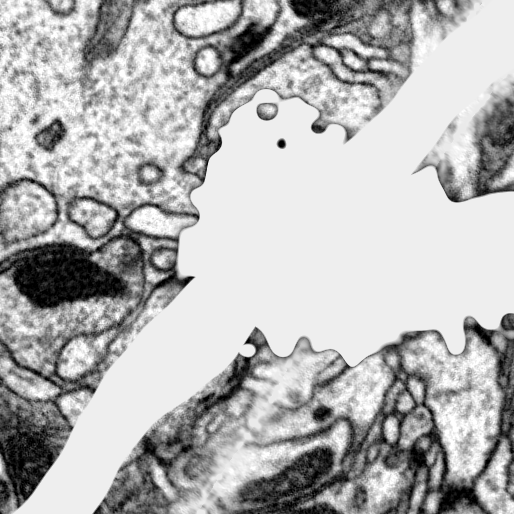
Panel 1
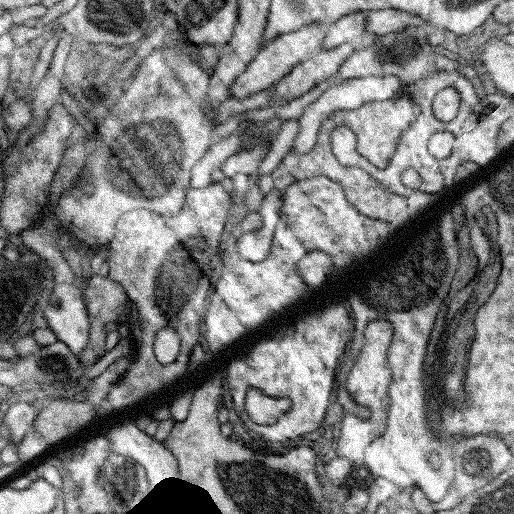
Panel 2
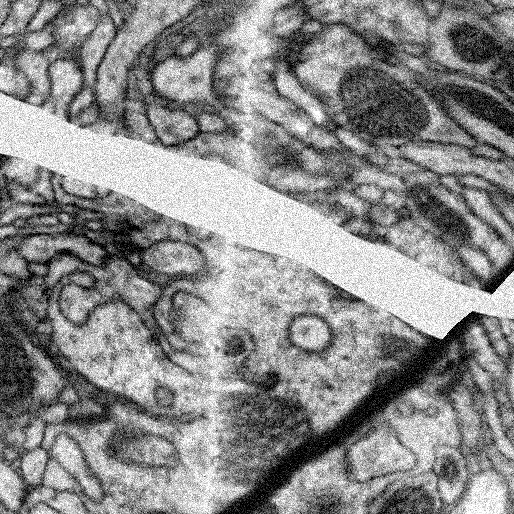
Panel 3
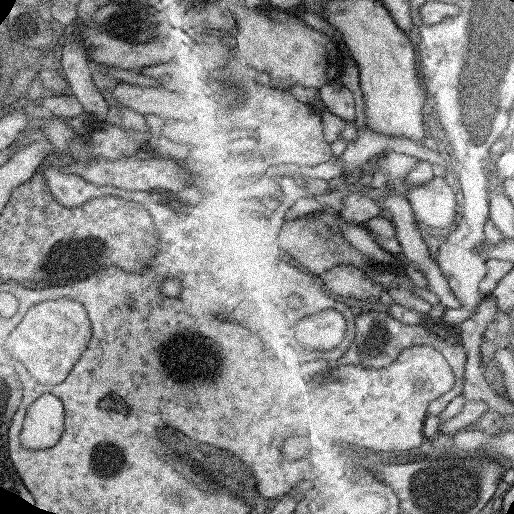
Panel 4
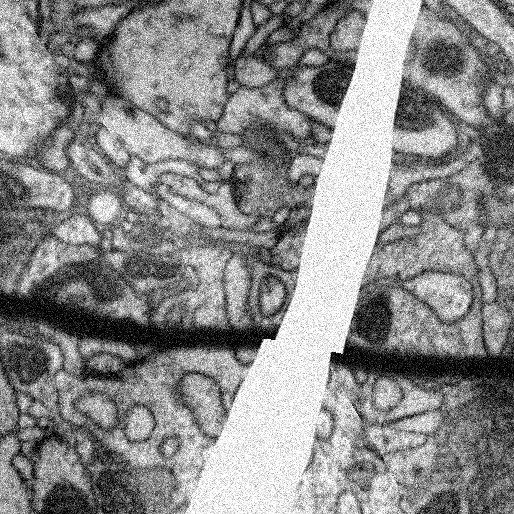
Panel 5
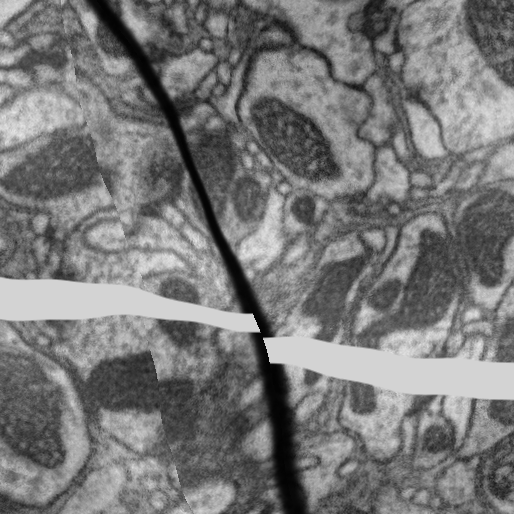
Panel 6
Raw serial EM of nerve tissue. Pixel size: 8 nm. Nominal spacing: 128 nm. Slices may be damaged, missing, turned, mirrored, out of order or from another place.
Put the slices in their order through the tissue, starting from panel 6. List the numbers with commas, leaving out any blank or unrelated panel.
6, 5, 1, 4, 3, 2

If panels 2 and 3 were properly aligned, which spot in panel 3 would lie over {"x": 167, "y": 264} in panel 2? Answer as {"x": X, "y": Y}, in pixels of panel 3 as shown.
{"x": 284, "y": 135}

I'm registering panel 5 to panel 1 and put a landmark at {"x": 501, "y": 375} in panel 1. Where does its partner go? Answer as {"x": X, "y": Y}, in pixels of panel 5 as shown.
{"x": 138, "y": 8}

